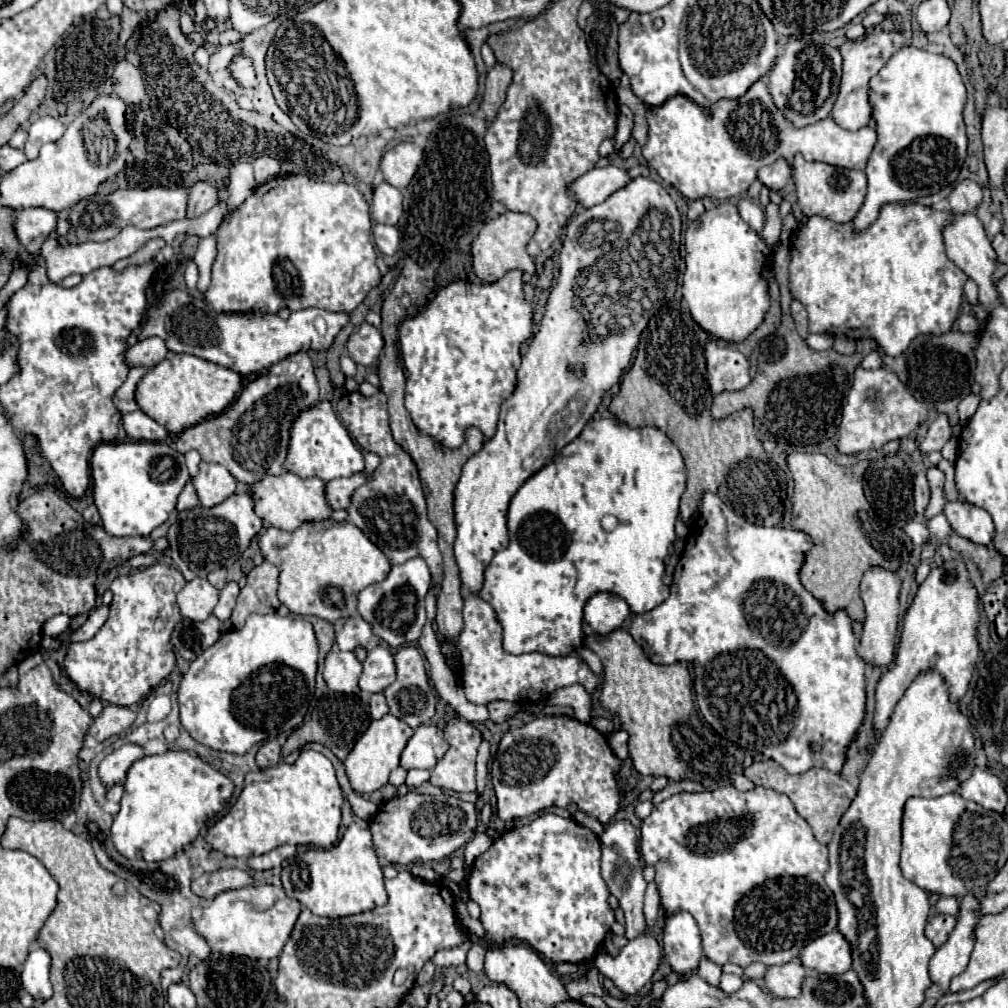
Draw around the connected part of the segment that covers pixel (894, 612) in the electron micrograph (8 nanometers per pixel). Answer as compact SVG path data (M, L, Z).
M870 568L860 584L862 602L866 606L866 620L860 638L858 656L870 666L890 666L894 660L894 640L898 630L898 592L900 582L894 572L886 572L882 568Z

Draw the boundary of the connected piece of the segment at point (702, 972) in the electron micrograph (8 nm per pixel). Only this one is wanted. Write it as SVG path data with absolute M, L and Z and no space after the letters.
M706 956L700 958L700 966L698 966L698 976L702 980L706 980L710 986L718 986L720 982L720 974L722 974L722 968L718 964L714 964L712 960L708 960Z

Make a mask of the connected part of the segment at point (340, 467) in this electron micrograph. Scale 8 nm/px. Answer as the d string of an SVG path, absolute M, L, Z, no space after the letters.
M318 402L314 408L302 412L290 430L290 452L286 458L286 470L300 476L318 476L324 482L342 476L354 476L364 470L364 456L348 436L342 422L336 418L330 402Z

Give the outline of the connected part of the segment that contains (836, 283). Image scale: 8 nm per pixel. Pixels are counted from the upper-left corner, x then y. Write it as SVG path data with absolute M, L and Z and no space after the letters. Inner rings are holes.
M904 202L904 204L884 204L882 210L880 210L880 216L878 220L868 226L866 230L860 230L856 232L852 224L848 226L838 226L834 224L832 220L828 218L822 218L822 216L810 216L806 224L800 226L792 246L790 246L790 292L796 300L802 302L802 306L806 308L808 312L808 322L810 322L810 332L812 334L830 334L830 336L848 336L852 340L862 340L862 338L872 338L878 342L878 346L888 354L888 356L898 356L902 354L908 344L916 338L916 336L922 336L922 334L934 334L934 336L940 336L942 332L950 332L956 316L958 316L958 310L960 310L960 302L962 302L962 286L964 282L968 280L968 276L946 256L946 250L944 250L944 236L942 236L942 230L946 224L950 224L954 218L952 212L938 212L930 206L922 206L922 204L916 204L916 202Z

